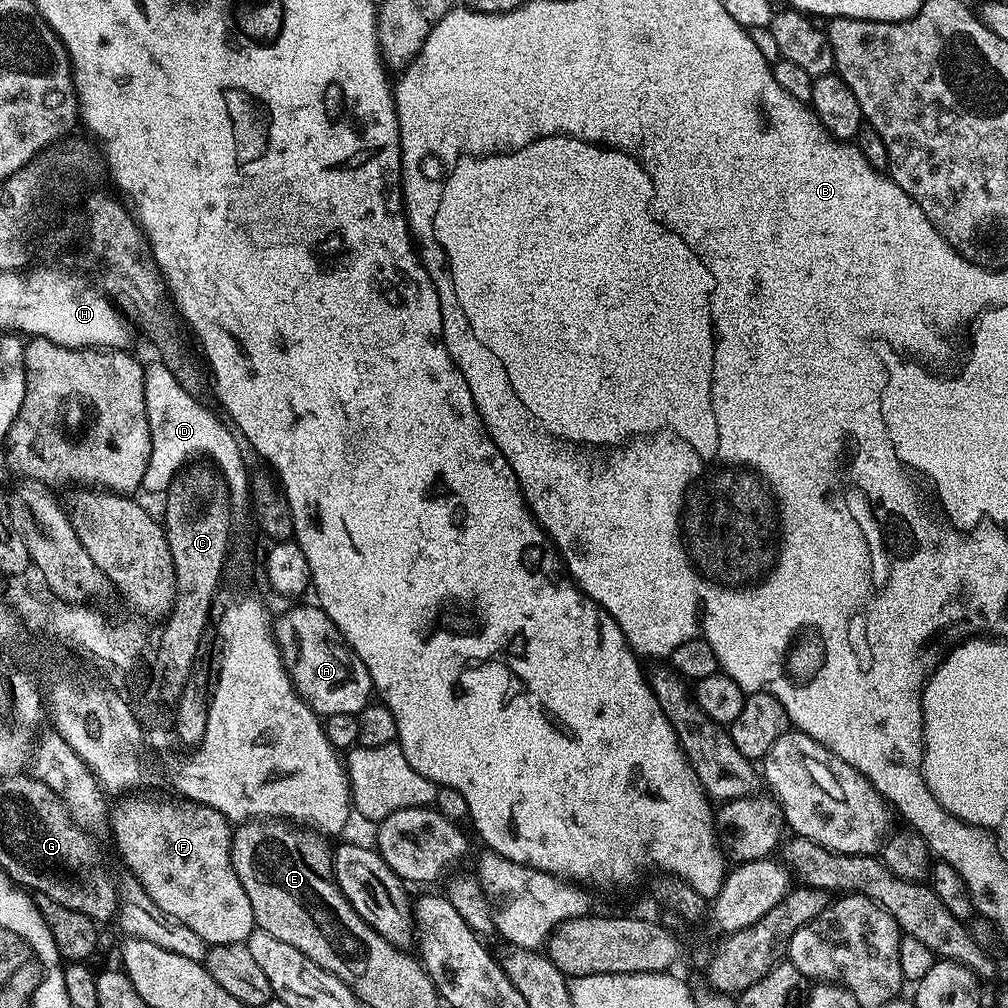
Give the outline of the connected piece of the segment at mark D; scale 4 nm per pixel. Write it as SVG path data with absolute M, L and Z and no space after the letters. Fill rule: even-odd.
M163 362L152 365L149 363L145 367L144 389L146 390L146 418L150 426L152 445L150 458L146 462L146 474L142 474L140 488L148 492L167 493L174 484L172 468L183 469L184 462L190 456L196 456L192 458L207 458L223 476L232 495L233 509L240 510L247 500L249 503L250 469L248 470L244 465L245 449L237 433L223 419L220 421L202 401L195 400L188 393L189 389L180 383L180 379Z

